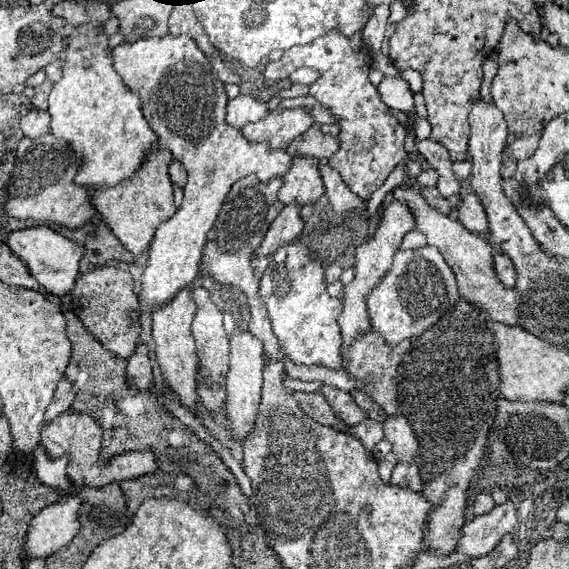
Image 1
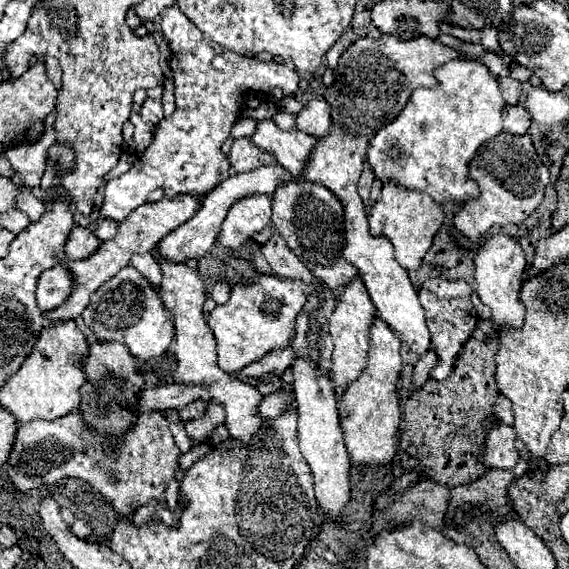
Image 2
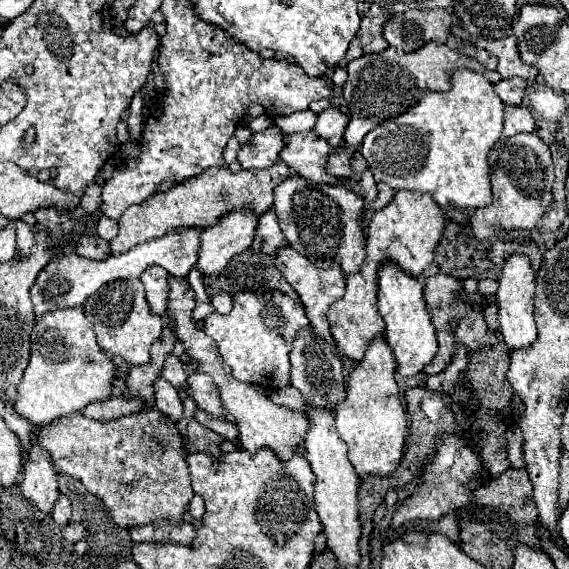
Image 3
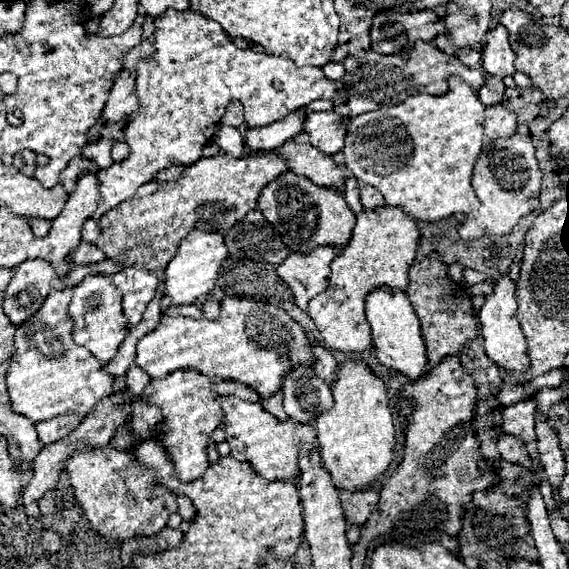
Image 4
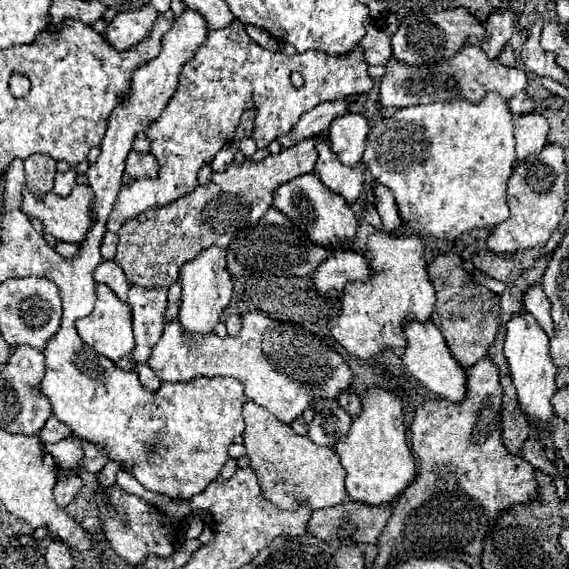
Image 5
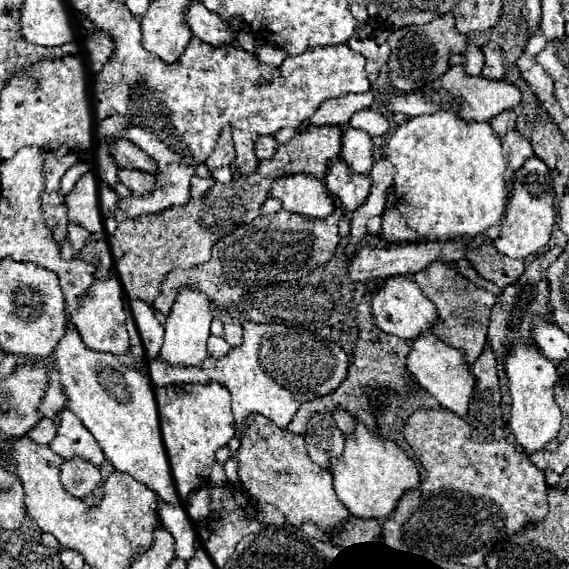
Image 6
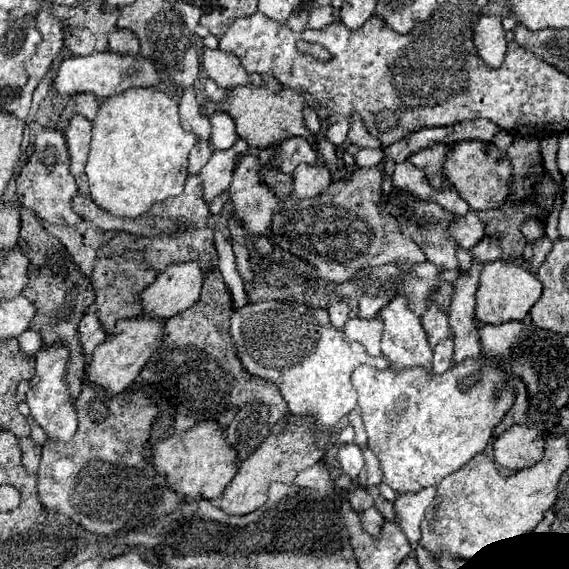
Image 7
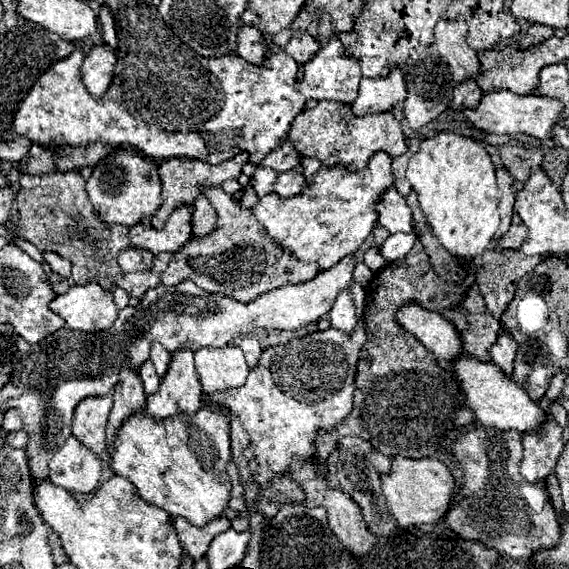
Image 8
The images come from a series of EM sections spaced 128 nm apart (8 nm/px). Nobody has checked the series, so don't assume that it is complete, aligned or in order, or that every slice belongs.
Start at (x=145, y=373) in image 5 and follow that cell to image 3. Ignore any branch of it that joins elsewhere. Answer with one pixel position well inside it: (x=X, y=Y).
(x=168, y=401)

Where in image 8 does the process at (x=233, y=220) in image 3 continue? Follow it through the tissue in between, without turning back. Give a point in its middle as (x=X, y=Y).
(x=181, y=392)

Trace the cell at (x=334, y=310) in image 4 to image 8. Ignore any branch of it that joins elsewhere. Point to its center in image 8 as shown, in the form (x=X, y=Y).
(x=442, y=339)

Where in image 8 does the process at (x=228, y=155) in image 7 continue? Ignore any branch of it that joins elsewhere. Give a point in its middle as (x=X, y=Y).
(x=392, y=210)

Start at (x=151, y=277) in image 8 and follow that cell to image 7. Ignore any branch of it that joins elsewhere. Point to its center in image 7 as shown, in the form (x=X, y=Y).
(x=487, y=250)

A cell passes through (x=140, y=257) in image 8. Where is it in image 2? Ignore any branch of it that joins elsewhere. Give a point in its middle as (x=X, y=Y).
(x=107, y=231)

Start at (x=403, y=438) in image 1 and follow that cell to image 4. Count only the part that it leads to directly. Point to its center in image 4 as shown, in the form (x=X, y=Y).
(x=123, y=501)

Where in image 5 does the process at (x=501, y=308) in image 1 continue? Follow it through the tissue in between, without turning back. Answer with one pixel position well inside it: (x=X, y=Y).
(x=154, y=246)

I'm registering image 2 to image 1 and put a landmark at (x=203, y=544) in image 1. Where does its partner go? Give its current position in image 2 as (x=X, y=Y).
(x=364, y=553)

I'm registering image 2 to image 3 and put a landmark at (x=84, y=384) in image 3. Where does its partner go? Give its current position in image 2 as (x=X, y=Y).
(x=83, y=384)

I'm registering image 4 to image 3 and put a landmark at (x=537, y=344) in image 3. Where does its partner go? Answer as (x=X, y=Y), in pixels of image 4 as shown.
(x=519, y=339)

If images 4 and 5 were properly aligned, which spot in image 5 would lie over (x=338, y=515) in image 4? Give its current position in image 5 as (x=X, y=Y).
(x=356, y=518)

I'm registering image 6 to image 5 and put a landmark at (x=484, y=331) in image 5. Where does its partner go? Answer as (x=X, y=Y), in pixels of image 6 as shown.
(x=476, y=330)

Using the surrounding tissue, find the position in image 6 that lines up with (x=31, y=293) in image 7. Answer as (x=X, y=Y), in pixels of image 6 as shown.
(x=557, y=323)

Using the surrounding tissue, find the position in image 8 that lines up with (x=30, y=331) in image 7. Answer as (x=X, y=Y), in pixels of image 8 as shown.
(x=559, y=358)

